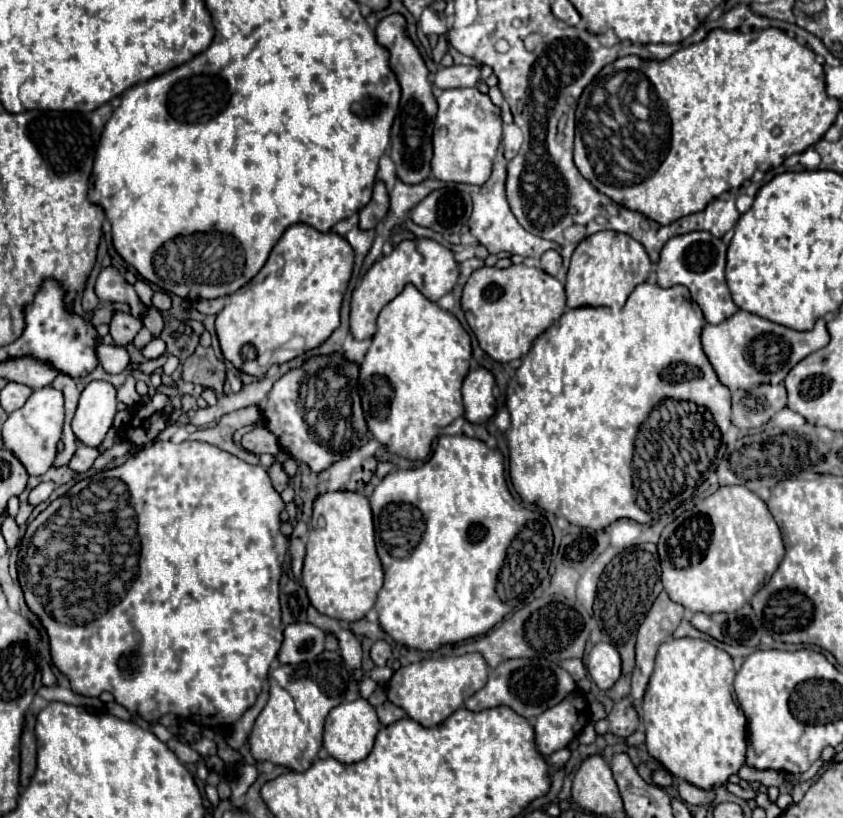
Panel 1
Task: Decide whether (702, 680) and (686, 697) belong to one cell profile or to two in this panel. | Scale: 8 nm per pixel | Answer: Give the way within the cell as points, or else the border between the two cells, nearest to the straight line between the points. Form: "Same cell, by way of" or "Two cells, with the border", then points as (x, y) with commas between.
Same cell, by way of (697, 690)

